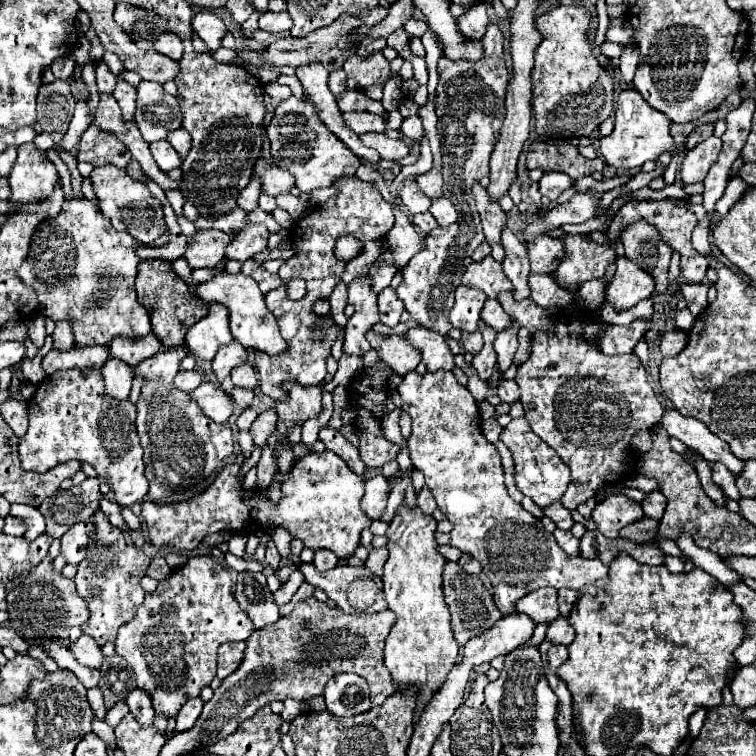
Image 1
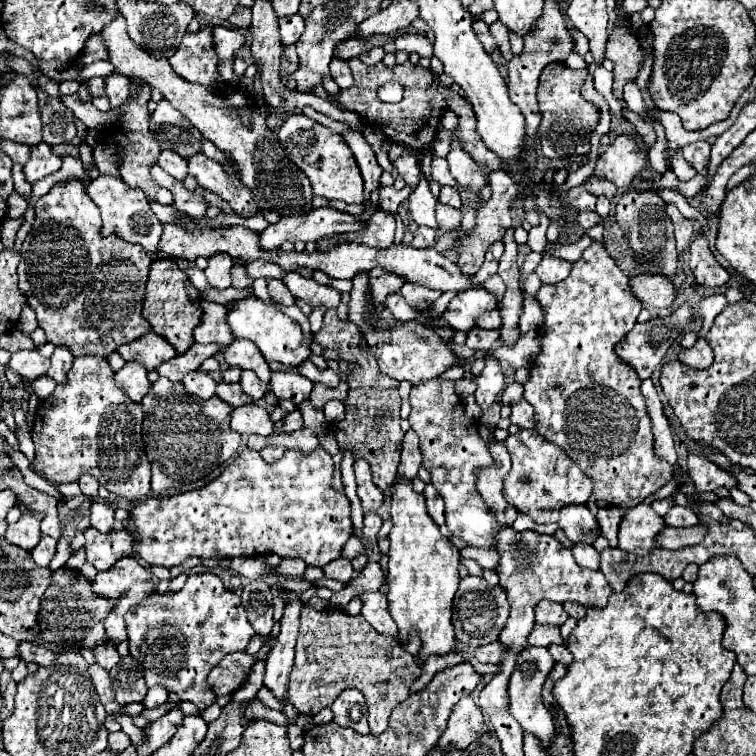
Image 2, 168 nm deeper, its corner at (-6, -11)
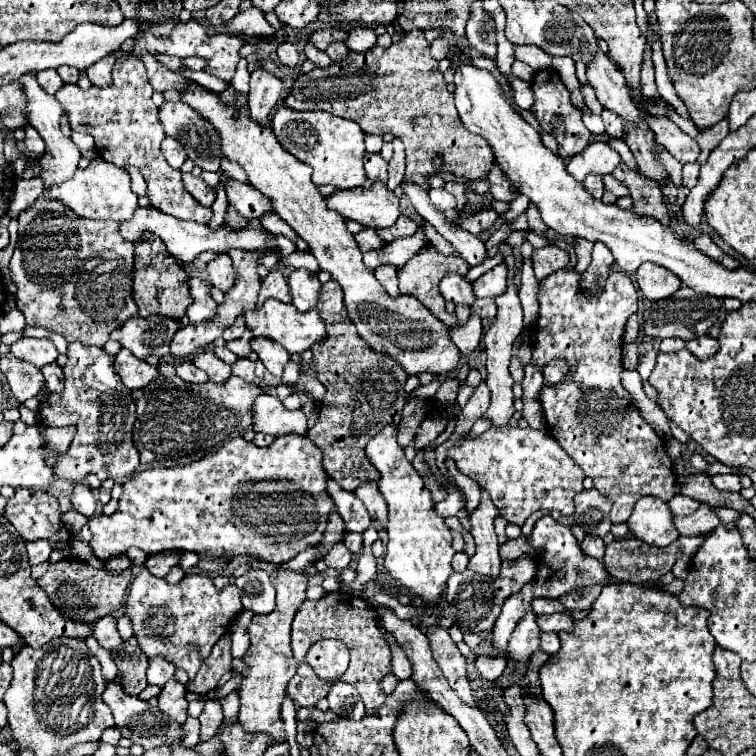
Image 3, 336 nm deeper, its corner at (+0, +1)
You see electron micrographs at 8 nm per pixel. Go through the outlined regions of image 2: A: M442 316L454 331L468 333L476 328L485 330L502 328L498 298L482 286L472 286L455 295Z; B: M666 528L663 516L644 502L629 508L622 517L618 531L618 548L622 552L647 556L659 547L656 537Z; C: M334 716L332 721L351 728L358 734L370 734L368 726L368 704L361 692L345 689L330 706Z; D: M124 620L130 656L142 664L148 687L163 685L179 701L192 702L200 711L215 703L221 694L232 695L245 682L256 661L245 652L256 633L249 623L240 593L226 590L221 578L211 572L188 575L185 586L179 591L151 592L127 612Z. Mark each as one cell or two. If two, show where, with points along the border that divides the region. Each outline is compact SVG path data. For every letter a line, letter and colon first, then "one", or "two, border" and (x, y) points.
A: two, border (497, 309), (484, 311), (475, 320), (477, 327)
B: one
C: one
D: two, border (244, 651), (227, 653), (206, 675), (206, 681), (216, 696)

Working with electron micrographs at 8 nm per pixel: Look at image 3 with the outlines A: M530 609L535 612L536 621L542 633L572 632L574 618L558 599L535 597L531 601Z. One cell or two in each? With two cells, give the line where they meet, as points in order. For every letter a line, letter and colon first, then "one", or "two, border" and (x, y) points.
A: two, border (566, 611), (547, 614), (539, 613), (536, 615)

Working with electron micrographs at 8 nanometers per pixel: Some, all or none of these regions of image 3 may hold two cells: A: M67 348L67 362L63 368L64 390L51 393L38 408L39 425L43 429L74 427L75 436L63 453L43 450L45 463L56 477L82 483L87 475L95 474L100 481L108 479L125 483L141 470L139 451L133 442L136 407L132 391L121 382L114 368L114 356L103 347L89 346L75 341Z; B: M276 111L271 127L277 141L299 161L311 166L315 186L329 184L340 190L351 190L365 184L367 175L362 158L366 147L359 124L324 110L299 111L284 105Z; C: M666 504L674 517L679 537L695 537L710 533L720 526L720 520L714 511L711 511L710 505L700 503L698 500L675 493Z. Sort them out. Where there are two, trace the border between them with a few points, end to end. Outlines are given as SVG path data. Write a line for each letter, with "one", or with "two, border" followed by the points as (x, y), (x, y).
A: one
B: one
C: two, border (701, 503), (694, 511), (687, 515), (674, 517)

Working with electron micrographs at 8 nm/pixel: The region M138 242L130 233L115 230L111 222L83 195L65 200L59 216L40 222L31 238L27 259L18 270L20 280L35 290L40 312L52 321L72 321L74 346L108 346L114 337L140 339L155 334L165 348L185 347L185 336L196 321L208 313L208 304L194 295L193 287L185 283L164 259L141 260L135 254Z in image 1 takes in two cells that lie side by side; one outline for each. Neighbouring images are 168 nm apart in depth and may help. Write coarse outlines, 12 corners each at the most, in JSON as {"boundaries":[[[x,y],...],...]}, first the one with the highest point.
{"boundaries":[[[83,195],[40,222],[20,280],[74,346],[152,334],[138,242]],[[170,261],[139,262],[138,301],[165,348],[208,313]]]}

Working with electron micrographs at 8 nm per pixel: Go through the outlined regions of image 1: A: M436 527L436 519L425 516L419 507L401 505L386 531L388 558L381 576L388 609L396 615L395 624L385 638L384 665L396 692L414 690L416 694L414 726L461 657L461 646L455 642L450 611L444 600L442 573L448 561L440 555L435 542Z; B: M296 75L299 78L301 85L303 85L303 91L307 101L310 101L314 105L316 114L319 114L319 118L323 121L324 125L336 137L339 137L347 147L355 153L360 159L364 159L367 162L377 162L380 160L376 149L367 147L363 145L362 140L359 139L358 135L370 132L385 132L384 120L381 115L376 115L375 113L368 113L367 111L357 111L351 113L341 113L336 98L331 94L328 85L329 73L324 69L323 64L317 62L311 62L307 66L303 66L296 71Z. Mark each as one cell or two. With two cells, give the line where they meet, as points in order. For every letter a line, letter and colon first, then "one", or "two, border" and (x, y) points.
A: one
B: two, border (342, 114), (344, 123), (357, 135)

